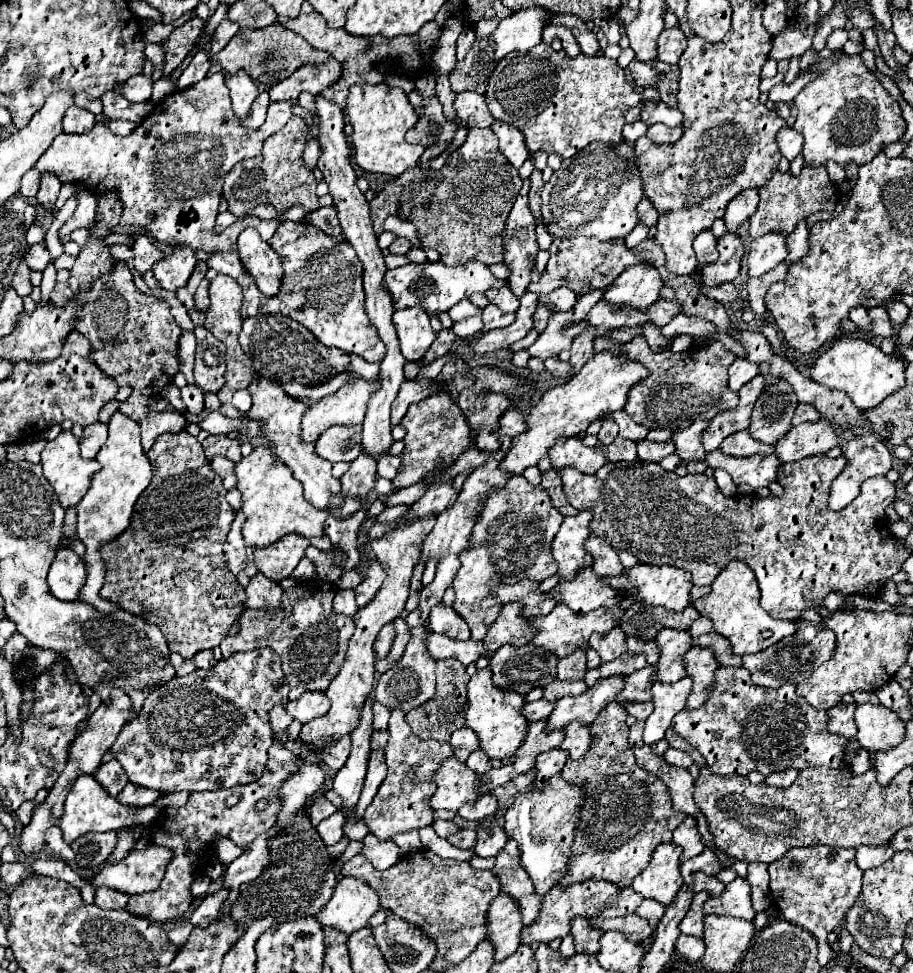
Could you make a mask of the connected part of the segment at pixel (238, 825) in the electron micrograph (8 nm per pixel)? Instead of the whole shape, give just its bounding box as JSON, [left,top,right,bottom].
[125,742,297,924]

